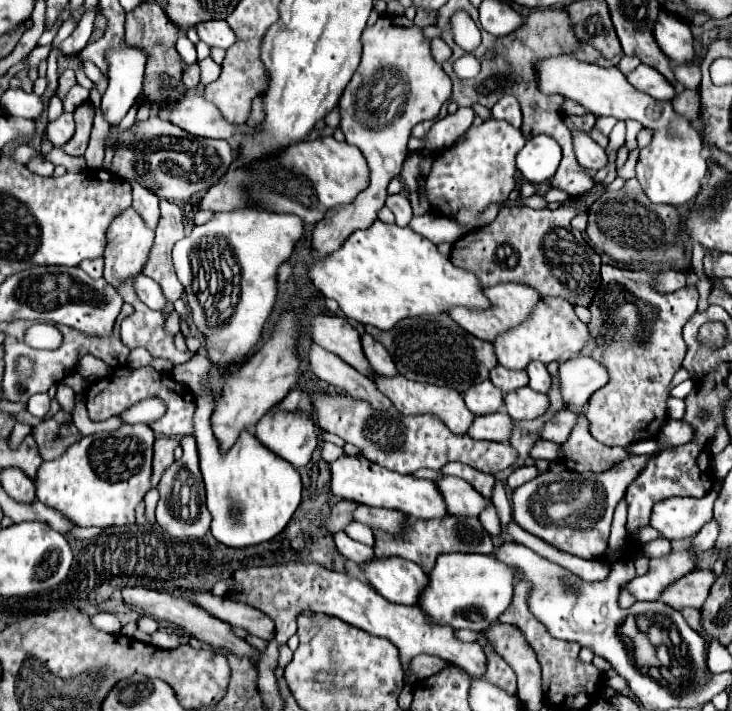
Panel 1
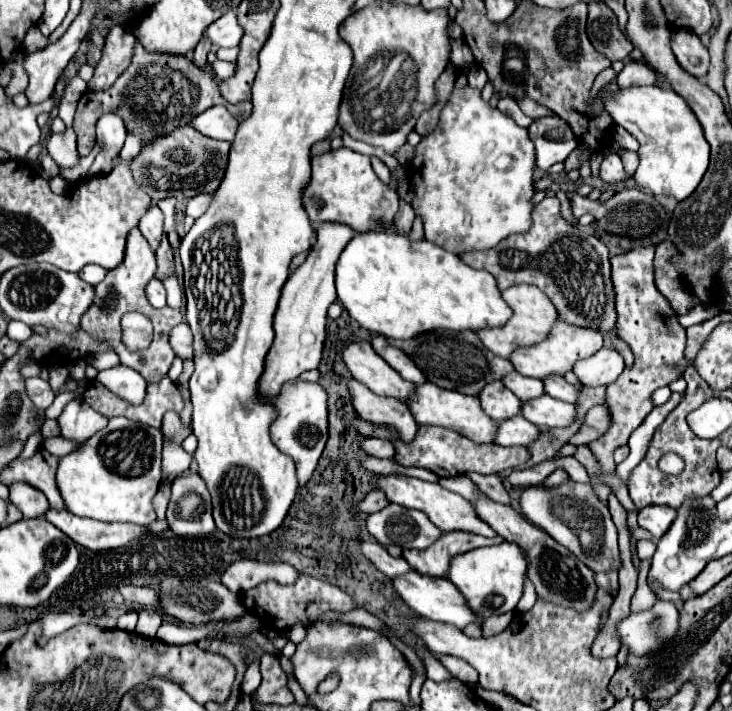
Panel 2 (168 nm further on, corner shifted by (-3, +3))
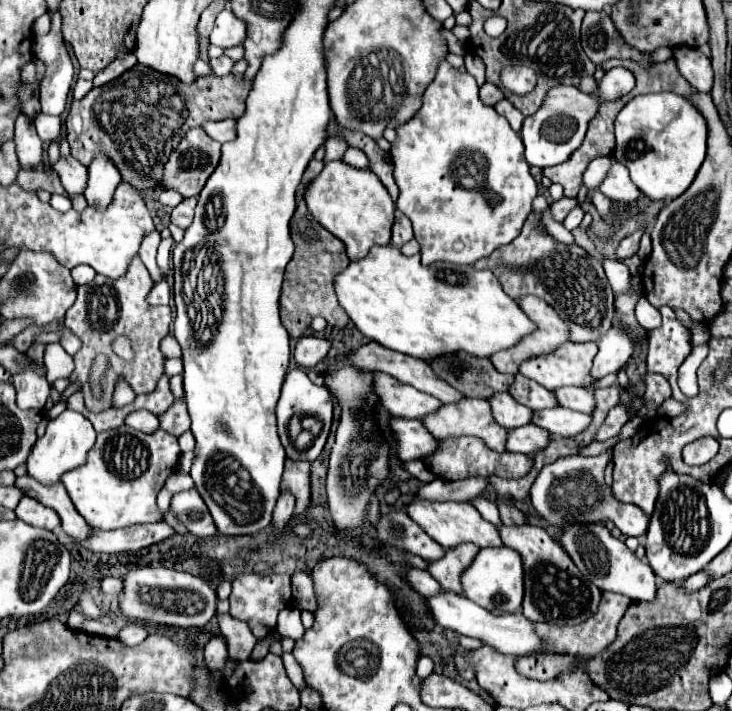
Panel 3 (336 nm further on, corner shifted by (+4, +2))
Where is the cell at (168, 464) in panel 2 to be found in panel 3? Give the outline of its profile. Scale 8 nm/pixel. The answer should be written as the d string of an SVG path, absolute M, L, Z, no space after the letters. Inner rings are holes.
M135 411L135 413L131 413L131 417L125 419L125 425L139 429L139 431L157 431L159 419L149 411Z

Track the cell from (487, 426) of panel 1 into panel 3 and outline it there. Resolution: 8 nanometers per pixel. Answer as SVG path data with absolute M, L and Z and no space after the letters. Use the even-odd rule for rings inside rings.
M525 425L525 427L517 427L509 431L507 437L507 451L513 453L525 453L525 455L535 455L537 451L545 449L551 441L549 431L537 427L537 425Z

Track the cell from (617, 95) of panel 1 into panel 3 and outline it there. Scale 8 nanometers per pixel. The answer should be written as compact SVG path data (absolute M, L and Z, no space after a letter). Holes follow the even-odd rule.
M649 93L631 99L623 111L615 119L615 135L617 147L615 157L617 161L625 163L631 173L633 183L647 195L649 199L677 199L681 193L689 189L693 183L699 167L703 165L707 153L707 121L701 111L689 103L689 99L679 97L675 93Z

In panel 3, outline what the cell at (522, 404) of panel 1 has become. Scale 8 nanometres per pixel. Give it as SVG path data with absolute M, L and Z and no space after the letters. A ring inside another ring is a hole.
M553 407L549 411L535 411L533 423L547 429L555 437L575 437L589 427L591 417L563 407Z

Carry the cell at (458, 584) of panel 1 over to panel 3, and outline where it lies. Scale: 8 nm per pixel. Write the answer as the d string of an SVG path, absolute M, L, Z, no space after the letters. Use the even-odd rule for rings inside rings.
M509 547L481 549L471 567L461 577L465 597L485 607L487 611L515 613L523 601L523 561L521 555Z

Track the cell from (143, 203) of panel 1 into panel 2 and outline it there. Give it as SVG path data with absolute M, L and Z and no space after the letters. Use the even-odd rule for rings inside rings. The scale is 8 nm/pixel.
M152 202L152 206L148 208L148 212L142 216L140 220L140 232L144 234L144 238L150 242L150 246L156 250L156 246L160 244L160 236L162 236L162 226L164 226L164 214L158 208L156 202Z

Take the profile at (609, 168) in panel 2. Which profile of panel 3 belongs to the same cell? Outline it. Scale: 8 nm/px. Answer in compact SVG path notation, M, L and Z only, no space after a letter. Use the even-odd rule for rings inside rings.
M615 163L615 165L611 167L611 171L607 173L605 181L601 183L601 193L603 193L605 197L609 197L611 201L625 203L625 205L635 203L637 197L641 195L639 187L631 181L627 167L621 165L621 163Z

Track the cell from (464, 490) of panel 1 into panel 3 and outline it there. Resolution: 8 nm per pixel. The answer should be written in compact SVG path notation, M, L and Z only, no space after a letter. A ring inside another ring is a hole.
M523 525L523 527L499 527L501 539L507 547L515 549L523 557L525 567L525 599L523 599L523 615L535 623L547 623L557 627L573 627L597 613L601 603L601 591L587 583L587 579L579 573L567 551L547 535L545 529Z

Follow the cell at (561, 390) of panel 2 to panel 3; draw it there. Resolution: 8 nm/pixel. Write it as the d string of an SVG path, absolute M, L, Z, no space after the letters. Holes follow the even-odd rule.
M561 387L555 391L559 405L579 411L579 413L587 413L591 415L595 409L595 395L589 389L577 389L577 387Z

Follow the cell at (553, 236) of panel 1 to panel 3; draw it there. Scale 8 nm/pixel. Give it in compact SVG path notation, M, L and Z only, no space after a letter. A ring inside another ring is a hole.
M531 213L521 235L505 247L499 247L489 257L475 263L477 269L491 269L503 285L503 291L515 301L525 295L537 295L549 303L571 327L571 341L597 341L601 333L609 331L615 317L613 291L605 277L599 259L589 257L579 245L561 245L549 235L533 229L537 215Z

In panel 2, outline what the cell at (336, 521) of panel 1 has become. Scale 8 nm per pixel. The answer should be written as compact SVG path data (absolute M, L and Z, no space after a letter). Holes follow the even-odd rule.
M372 490L372 492L368 492L368 494L358 502L356 510L358 510L360 514L372 514L372 512L376 512L376 510L382 510L386 504L388 504L388 500L384 498L384 494L378 492L378 490Z

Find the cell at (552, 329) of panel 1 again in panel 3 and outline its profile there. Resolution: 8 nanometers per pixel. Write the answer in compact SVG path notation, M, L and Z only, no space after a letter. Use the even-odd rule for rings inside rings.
M565 343L565 347L553 351L553 355L541 355L527 359L521 365L521 375L537 381L549 391L565 385L587 387L595 383L591 373L591 361L597 353L597 343Z

